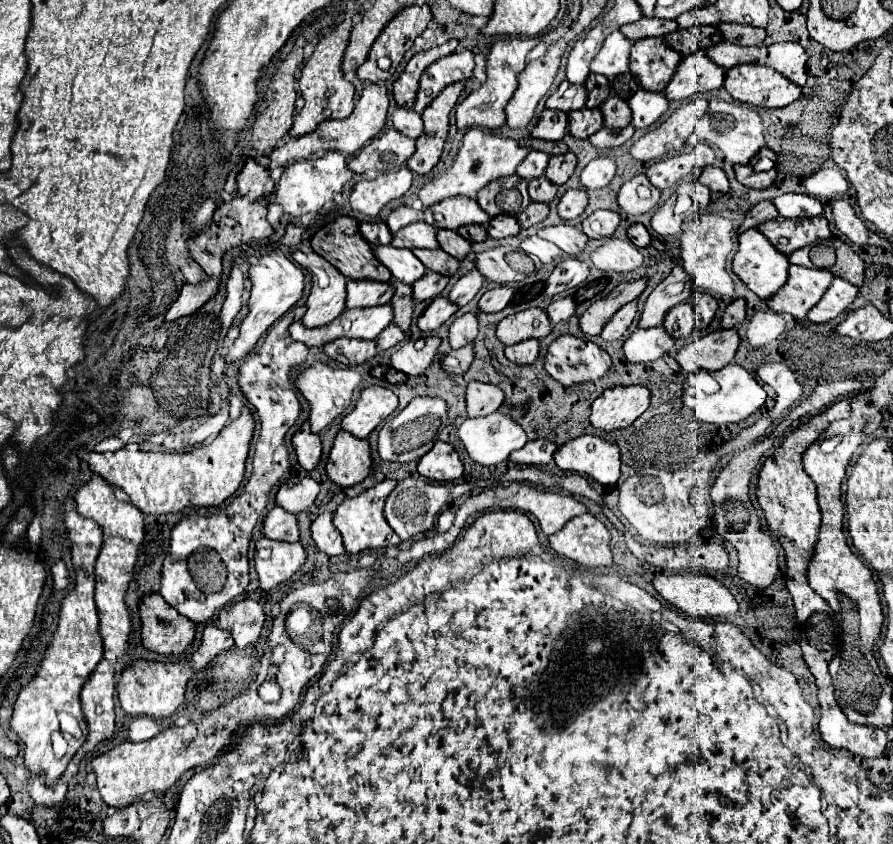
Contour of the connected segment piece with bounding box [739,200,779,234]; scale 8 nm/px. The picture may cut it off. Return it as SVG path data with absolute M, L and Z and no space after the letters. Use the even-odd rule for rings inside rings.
M763 200L763 202L759 202L757 206L753 206L753 208L747 212L747 216L745 216L745 220L743 220L741 228L739 228L739 234L743 234L743 232L749 230L749 228L757 228L759 224L763 224L763 222L767 222L767 220L775 220L775 218L779 218L777 208L773 206L771 200Z

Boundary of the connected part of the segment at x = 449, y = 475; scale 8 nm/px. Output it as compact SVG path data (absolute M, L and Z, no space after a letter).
M437 442L427 454L423 454L417 470L429 480L453 482L463 476L463 462L451 444Z

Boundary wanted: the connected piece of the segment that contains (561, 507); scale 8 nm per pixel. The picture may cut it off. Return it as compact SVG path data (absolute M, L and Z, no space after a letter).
M517 484L517 500L517 510L533 514L547 536L559 532L571 518L587 512L585 504L571 496L543 492L527 484Z

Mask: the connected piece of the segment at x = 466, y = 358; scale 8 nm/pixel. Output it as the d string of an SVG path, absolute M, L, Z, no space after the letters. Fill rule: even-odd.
M467 344L467 346L459 348L459 350L451 350L449 354L451 354L453 358L457 358L457 360L459 360L459 366L457 366L457 368L449 368L451 372L467 372L467 370L469 370L469 366L471 366L471 362L475 360L473 344Z

